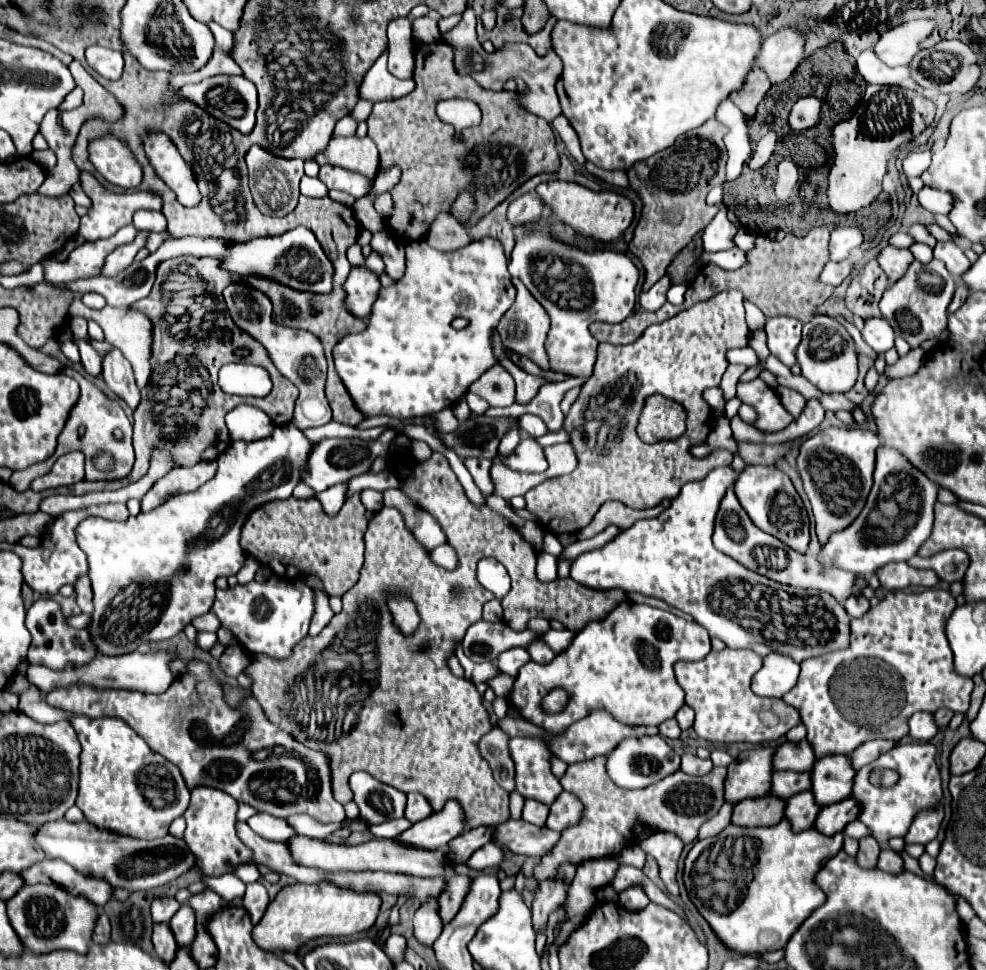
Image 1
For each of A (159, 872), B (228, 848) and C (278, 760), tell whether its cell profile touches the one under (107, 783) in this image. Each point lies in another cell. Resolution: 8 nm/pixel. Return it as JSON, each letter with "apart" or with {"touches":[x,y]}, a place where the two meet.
{"A":{"touches":[122,832]},"B":{"touches":[188,803]},"C":{"touches":[131,727]}}

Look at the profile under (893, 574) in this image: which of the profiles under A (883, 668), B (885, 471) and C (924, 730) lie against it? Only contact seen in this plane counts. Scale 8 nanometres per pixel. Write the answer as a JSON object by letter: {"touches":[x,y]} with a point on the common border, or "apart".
{"A":{"touches":[898,590]},"B":{"touches":[890,562]},"C":"apart"}

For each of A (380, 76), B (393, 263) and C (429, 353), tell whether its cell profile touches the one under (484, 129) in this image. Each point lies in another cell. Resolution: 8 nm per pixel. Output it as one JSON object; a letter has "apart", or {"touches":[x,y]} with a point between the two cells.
{"A":{"touches":[402,95]},"B":{"touches":[397,237]},"C":{"touches":[415,240]}}

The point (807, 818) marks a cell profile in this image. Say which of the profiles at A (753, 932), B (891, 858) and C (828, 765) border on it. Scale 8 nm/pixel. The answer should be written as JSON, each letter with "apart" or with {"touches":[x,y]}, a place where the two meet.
{"A":{"touches":[794,828]},"B":"apart","C":{"touches":[815,799]}}

